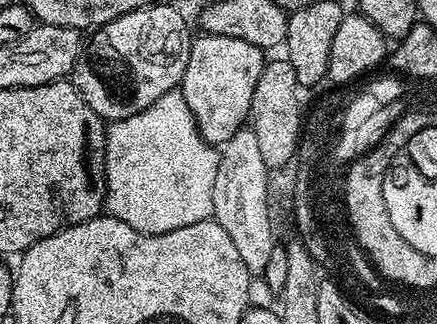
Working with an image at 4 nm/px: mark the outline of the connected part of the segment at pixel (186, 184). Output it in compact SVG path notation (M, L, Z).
M181 90L164 93L160 101L152 101L148 109L127 119L115 119L104 131L104 162L106 165L106 198L104 207L109 214L132 225L132 229L149 235L180 229L196 221L204 221L214 214L212 184L220 151L198 132L192 109L184 101Z

